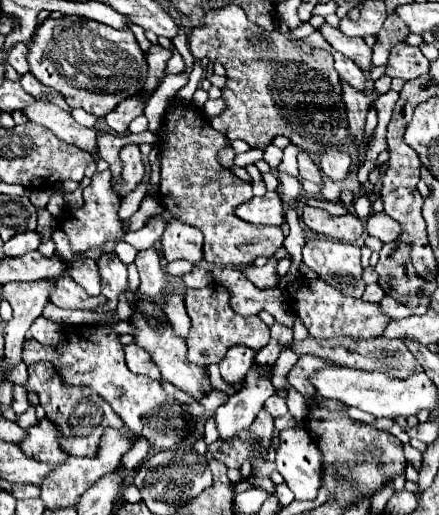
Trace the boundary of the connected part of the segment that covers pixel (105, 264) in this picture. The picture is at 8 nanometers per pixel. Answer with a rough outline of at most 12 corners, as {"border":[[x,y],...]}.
{"border":[[101,255],[101,293],[109,301],[101,311],[117,307],[129,289],[127,265]]}

